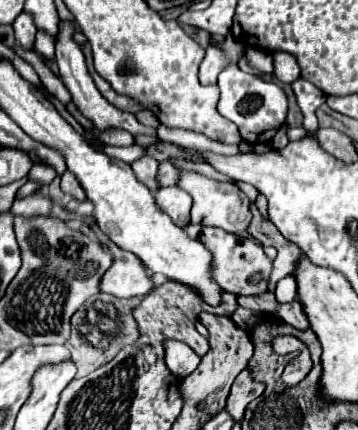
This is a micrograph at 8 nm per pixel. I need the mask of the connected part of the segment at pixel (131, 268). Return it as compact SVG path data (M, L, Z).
M106 236L104 244L110 248L114 262L110 266L110 270L106 270L106 274L102 276L100 282L100 292L106 294L114 294L116 298L132 298L132 296L146 296L154 284L150 280L150 276L146 274L142 262L138 262L138 258L134 258L134 254L124 252L122 248L114 246L114 242L110 242Z

